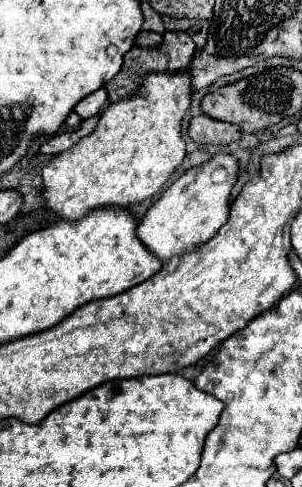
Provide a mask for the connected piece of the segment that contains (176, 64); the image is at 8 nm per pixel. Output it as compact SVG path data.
M168 31L164 33L164 39L158 47L154 49L144 49L144 47L132 47L126 55L124 55L124 65L120 69L120 73L116 77L112 77L112 81L108 81L108 85L104 85L108 89L108 99L110 101L120 101L124 97L128 97L130 93L138 91L138 87L142 85L142 79L146 73L154 73L154 71L168 71L168 73L176 73L182 71L190 65L192 55L196 51L194 41L182 33L182 31Z

